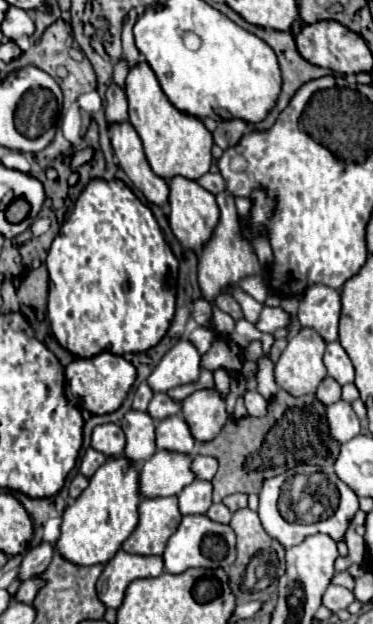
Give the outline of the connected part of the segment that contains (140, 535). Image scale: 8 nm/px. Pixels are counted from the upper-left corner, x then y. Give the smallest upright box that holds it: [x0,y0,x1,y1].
[122,498,182,556]

